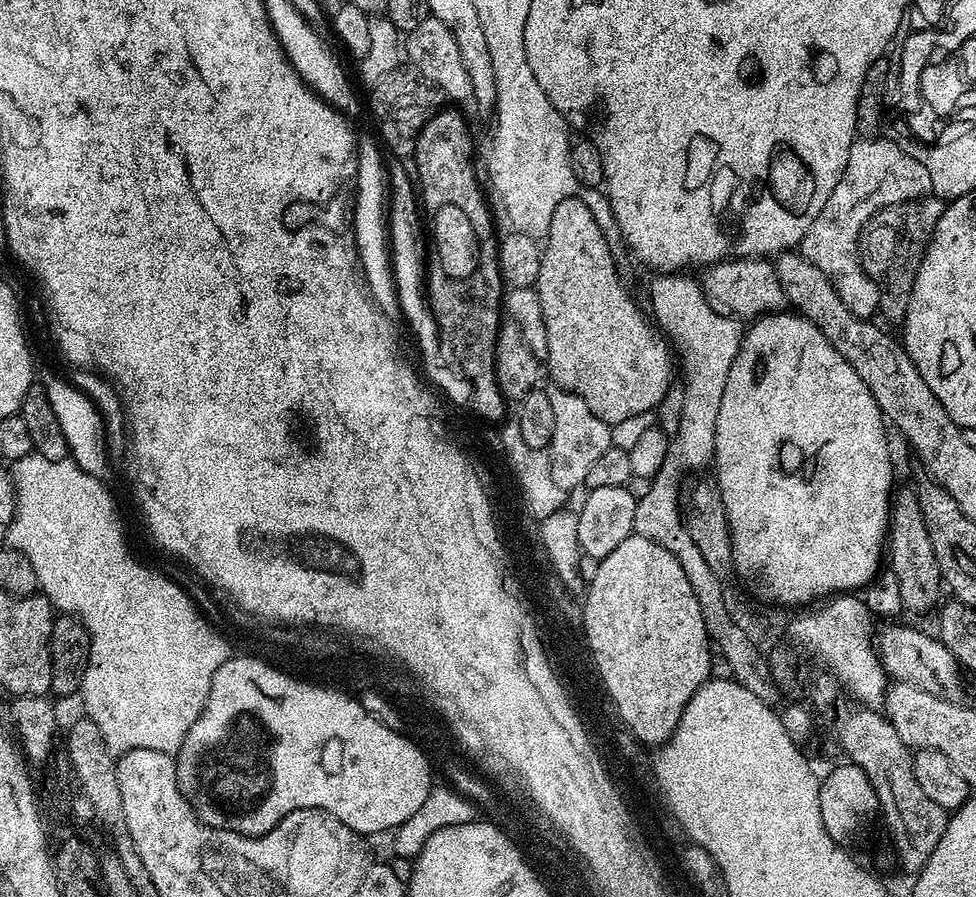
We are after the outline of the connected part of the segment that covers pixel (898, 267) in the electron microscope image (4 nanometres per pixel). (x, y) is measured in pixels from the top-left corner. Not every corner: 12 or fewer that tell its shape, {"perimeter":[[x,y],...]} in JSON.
{"perimeter":[[941,197],[878,210],[860,232],[860,265],[879,315],[903,321]]}

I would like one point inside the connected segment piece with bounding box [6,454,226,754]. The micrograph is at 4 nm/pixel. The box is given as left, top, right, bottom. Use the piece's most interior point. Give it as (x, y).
(151, 665)

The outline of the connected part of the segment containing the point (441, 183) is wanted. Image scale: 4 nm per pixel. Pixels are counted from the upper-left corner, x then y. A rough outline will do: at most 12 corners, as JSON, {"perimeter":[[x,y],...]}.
{"perimeter":[[440,110],[415,137],[418,196],[453,204],[489,251],[492,216],[476,185],[468,124]]}

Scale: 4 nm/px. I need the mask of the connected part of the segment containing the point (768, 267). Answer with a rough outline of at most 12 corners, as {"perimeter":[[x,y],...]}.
{"perimeter":[[771,259],[709,264],[704,297],[751,322],[785,307]]}

